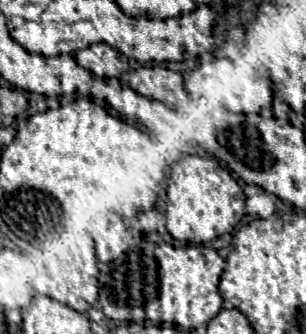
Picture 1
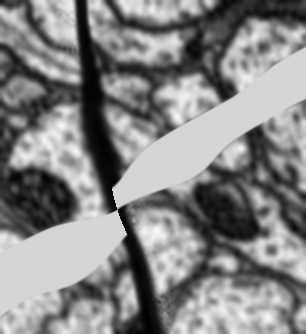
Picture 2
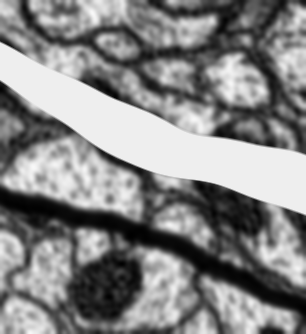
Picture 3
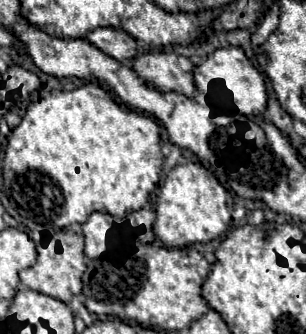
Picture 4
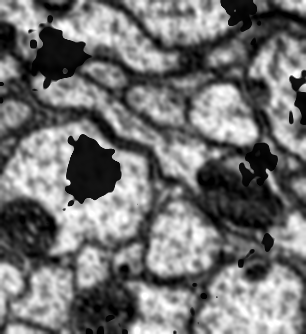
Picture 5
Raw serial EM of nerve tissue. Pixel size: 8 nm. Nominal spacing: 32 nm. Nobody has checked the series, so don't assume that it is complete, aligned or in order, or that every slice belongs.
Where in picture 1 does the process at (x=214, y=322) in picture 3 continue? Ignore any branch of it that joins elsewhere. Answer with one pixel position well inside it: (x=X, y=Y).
(x=230, y=333)

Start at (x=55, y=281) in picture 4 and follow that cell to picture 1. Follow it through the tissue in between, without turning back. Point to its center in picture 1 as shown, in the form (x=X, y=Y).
(x=73, y=280)

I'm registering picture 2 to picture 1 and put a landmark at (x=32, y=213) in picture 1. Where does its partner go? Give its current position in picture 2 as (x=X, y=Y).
(x=39, y=196)

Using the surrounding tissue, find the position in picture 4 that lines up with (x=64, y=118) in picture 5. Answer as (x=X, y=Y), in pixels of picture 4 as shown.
(x=70, y=86)

